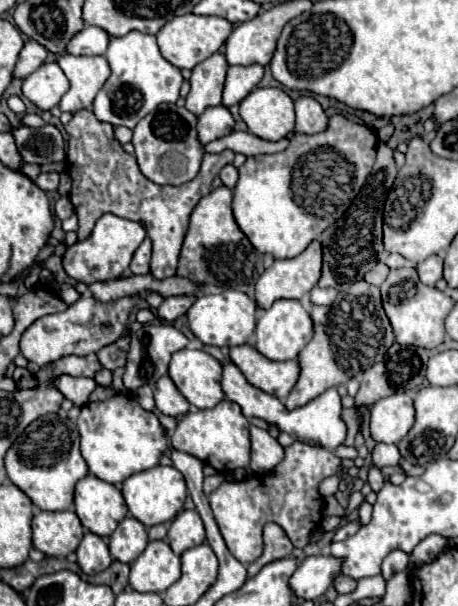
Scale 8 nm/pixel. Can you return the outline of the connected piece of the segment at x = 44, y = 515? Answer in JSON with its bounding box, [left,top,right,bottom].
[33,512,83,558]

